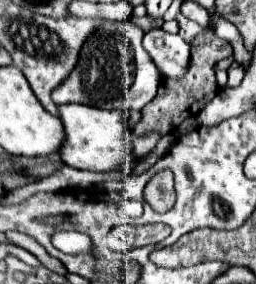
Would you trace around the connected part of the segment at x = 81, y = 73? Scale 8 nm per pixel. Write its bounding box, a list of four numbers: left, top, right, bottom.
[52,22,160,110]

